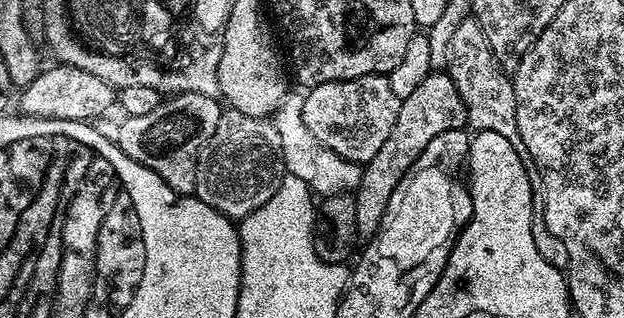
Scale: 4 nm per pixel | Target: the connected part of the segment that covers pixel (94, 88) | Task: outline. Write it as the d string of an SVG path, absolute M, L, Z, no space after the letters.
M53 63L53 68L45 67L28 88L23 89L18 96L19 111L26 116L50 118L51 120L82 120L92 122L97 117L105 115L111 104L118 100L117 89L107 84L98 74L90 74L78 66Z

